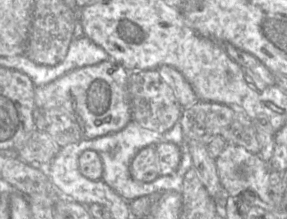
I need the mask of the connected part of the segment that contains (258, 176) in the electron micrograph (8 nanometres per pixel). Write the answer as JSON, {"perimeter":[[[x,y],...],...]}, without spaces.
{"perimeter":[[[227,143],[215,161],[220,182],[229,196],[252,192],[265,203],[271,202],[269,164],[258,154]]]}

